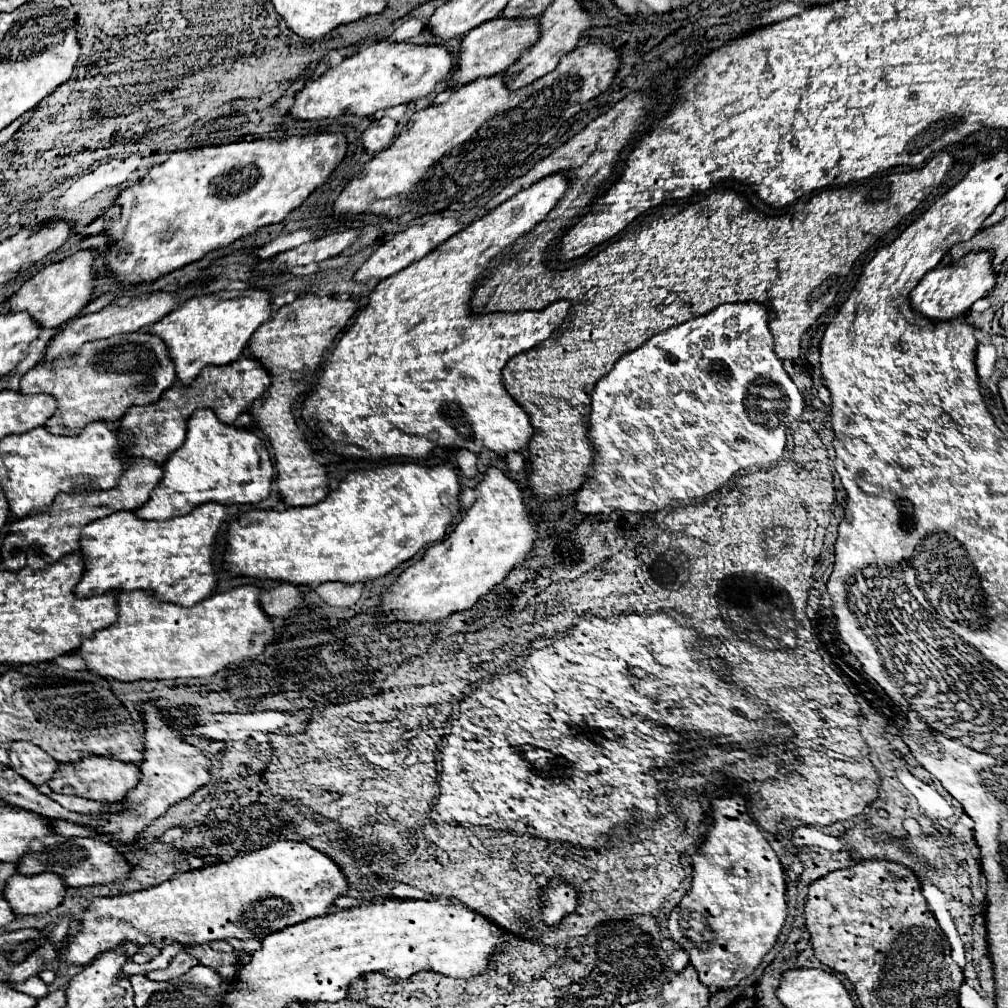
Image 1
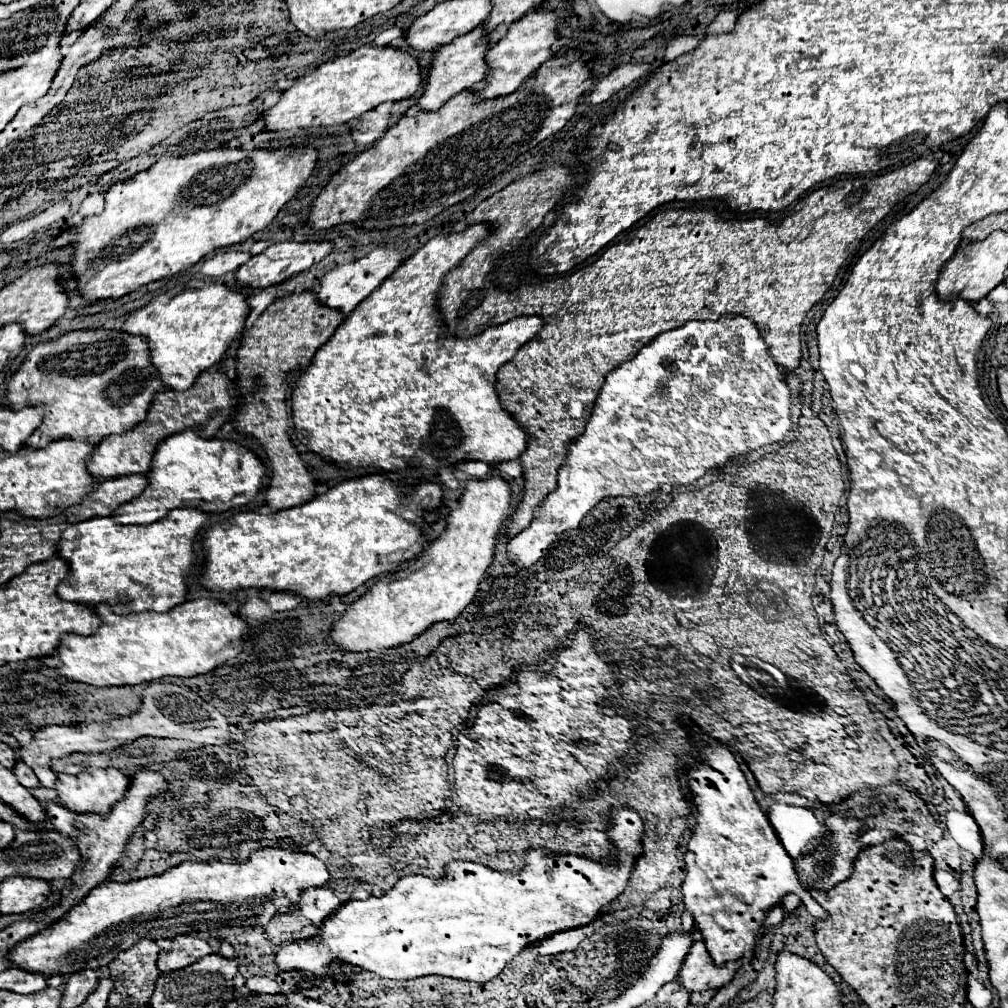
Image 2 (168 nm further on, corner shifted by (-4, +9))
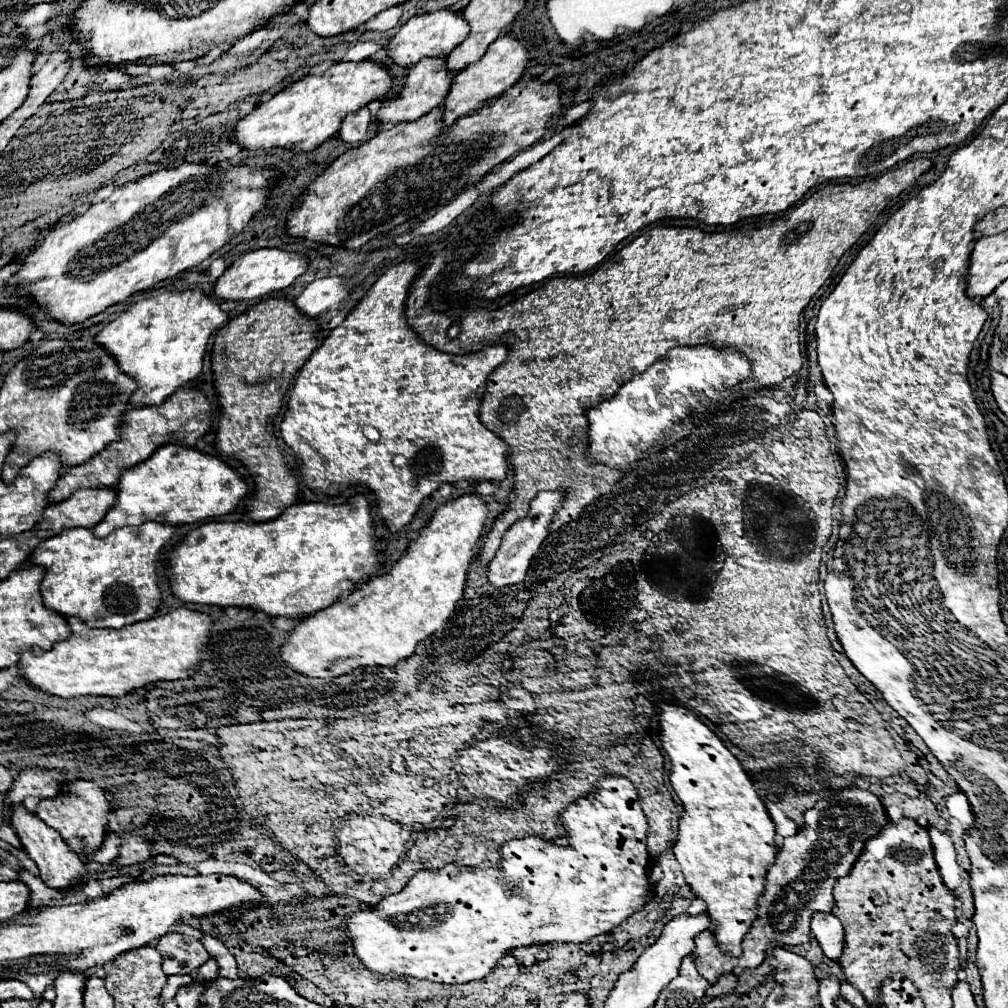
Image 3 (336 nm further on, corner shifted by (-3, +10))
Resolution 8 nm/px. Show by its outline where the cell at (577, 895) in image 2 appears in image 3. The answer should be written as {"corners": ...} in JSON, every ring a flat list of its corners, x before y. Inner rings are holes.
{"corners":[[608,775,598,783,598,789,594,793,590,793,588,797,580,797,580,801,568,805,562,811,562,825,568,831,568,843,566,847,552,847,552,843,542,841,540,837,524,837,524,839,516,839,516,841,508,841,508,855,504,855,504,861,500,863,500,867,496,869,478,869,478,867,466,867,466,865,458,865,458,863,448,863,436,871,418,871,418,875,414,875,406,887,400,893,388,895,386,899,382,899,376,907,366,907,366,909,358,909,350,915,344,915,344,929,348,931,348,937,354,945,354,953,360,959,360,963,364,967,368,967,374,973,380,975,388,975,388,973,396,973,396,975,408,975,408,977,416,977,416,979,430,979,430,981,438,981,438,983,468,983,468,981,476,981,476,979,484,979,498,963,500,959,510,953,512,949,518,947,526,947,526,945,538,945,538,943,584,943,590,941,596,935,608,933,610,929,614,929,618,923,622,923,628,915,636,913,638,909,642,909,642,905,652,897,652,887,648,883,648,873,650,873,650,859,648,859,648,851,646,851,646,831,648,831,648,823,644,819,644,813,640,809,638,803,638,793,632,787,632,783,624,777,618,775]]}

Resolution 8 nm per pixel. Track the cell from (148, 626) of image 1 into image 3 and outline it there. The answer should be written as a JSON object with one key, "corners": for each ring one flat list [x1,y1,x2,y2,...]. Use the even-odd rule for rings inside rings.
{"corners":[[186,607,166,615,126,625,124,629,88,629,78,617,68,619,72,637,58,641,50,651,32,647,20,651,20,669,36,689,58,697,110,695,122,697,160,679,188,679,200,667,200,653,208,649,212,619,208,613]]}

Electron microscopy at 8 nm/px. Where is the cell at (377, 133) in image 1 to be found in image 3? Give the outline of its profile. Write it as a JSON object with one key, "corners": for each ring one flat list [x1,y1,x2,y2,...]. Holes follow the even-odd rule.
{"corners":[[362,107,362,109,350,113,350,115,344,119,344,123,342,123,338,135,340,135,340,139,344,139,346,143,352,143,352,145,362,143,362,141,366,139,366,135,368,135,370,123,372,123,370,111,368,111,368,107]]}

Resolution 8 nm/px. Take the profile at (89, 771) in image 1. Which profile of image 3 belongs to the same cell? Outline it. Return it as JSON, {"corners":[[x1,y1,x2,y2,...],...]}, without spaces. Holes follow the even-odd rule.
{"corners":[[76,779,74,781,62,784,62,790,66,793,58,793,54,799,42,799,36,807,36,815,50,827,54,827,64,841,76,851,76,853,90,853,100,847,104,833,106,833,106,815,112,811,108,793,98,787,94,781,84,781]]}

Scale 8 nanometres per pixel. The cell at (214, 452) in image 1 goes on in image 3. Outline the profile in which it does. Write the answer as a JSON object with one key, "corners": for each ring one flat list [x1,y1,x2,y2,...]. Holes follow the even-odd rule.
{"corners":[[162,445,152,457,134,469,124,469,118,481,118,499,108,515,92,529,96,537,106,537,120,527,140,527,146,521,172,525,200,523,236,509,248,493,244,477,222,457,206,455,194,447]]}

